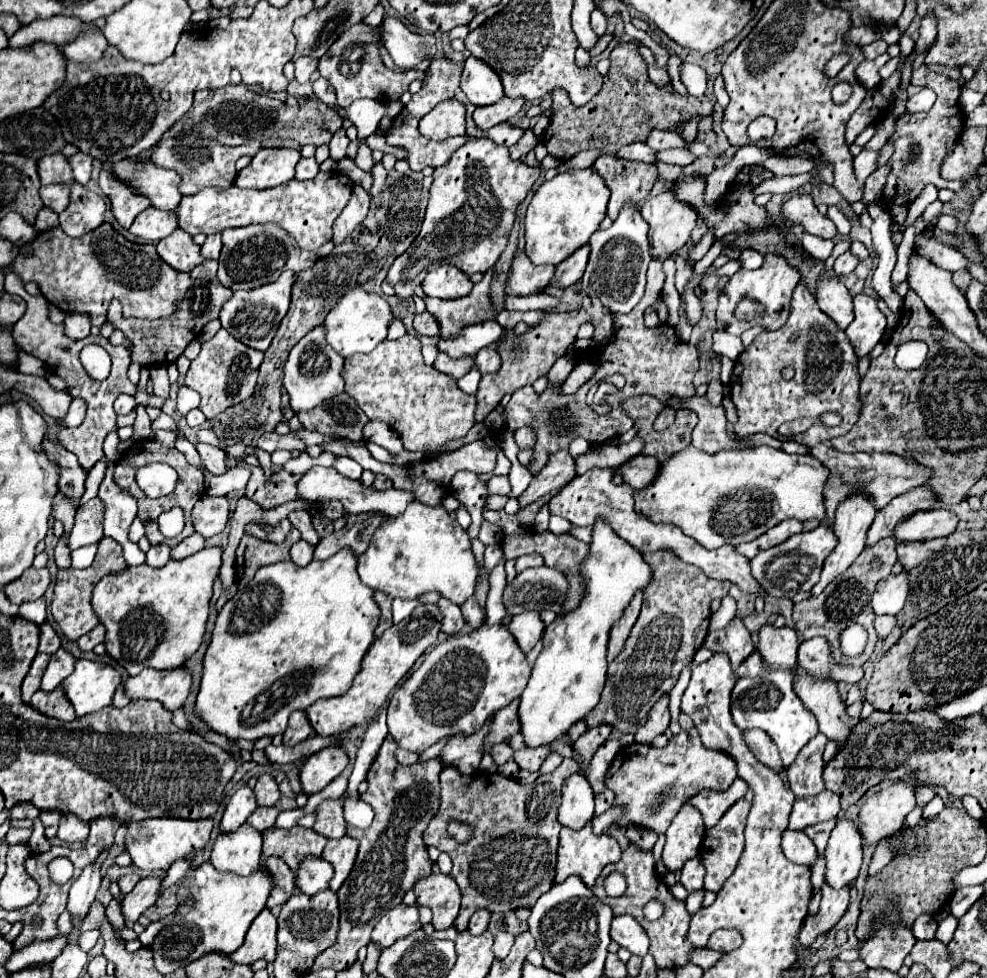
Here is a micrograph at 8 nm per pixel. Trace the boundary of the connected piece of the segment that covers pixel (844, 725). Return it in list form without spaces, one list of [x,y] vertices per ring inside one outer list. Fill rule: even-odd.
[[[805,670],[793,672],[793,690],[801,702],[817,716],[819,730],[829,738],[837,740],[839,746],[855,726],[857,718],[849,718],[845,704],[839,698],[835,682],[821,682],[821,678],[809,678]]]

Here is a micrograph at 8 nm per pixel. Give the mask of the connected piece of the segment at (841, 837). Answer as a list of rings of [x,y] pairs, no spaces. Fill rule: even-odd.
[[[837,818],[837,826],[833,828],[825,850],[827,860],[825,880],[833,888],[847,886],[857,878],[861,858],[863,858],[863,842],[857,824],[847,818]]]

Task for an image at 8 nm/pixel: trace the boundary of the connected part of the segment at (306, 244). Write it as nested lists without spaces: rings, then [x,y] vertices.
[[[319,172],[313,180],[291,180],[285,186],[269,190],[245,190],[237,184],[229,186],[227,190],[217,190],[215,186],[205,188],[193,196],[183,196],[175,212],[179,216],[179,228],[183,228],[191,236],[199,232],[215,234],[223,232],[225,228],[277,222],[295,238],[297,246],[301,246],[303,250],[317,250],[331,240],[331,226],[341,210],[347,206],[351,190],[353,182],[345,174]]]

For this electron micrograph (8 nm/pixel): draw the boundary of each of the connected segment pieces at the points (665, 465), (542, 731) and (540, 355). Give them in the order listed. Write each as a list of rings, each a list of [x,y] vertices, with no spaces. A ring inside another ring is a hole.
[[[693,446],[673,454],[665,462],[661,462],[661,472],[657,480],[645,488],[635,492],[637,512],[649,516],[653,522],[669,522],[677,524],[687,536],[695,538],[705,548],[719,548],[723,544],[739,546],[743,542],[751,542],[765,534],[769,528],[777,526],[787,518],[795,520],[825,520],[825,486],[829,480],[829,470],[811,454],[787,454],[783,450],[775,450],[771,446],[757,446],[757,448],[737,448],[737,450],[721,450],[717,454],[707,454],[703,450],[695,450]],[[735,492],[749,492],[737,494],[729,512],[733,514],[719,514],[719,500],[729,498]]]
[[[597,518],[589,554],[581,562],[581,578],[587,586],[585,598],[569,614],[557,616],[543,634],[543,650],[535,660],[527,688],[521,694],[519,720],[521,734],[529,746],[551,744],[571,724],[585,718],[599,702],[599,694],[607,676],[607,640],[613,624],[623,616],[631,598],[649,586],[653,574],[645,564],[643,554],[623,542],[609,526],[607,518]]]
[[[593,298],[593,304],[589,308],[579,308],[575,312],[549,312],[547,318],[537,324],[531,332],[527,334],[513,334],[513,332],[507,332],[499,342],[499,352],[501,352],[501,358],[503,358],[503,366],[497,374],[485,374],[479,382],[479,388],[477,388],[477,412],[475,412],[475,420],[481,422],[497,404],[499,400],[505,396],[505,394],[513,394],[515,390],[519,390],[521,386],[527,386],[527,384],[533,384],[539,376],[547,374],[549,368],[553,366],[553,362],[561,356],[557,352],[553,352],[555,348],[563,350],[575,340],[575,334],[579,330],[579,326],[583,322],[592,322],[596,328],[596,342],[602,343],[609,340],[613,336],[613,326],[611,326],[611,312],[605,310],[605,306],[601,306],[601,302],[597,298]]]

